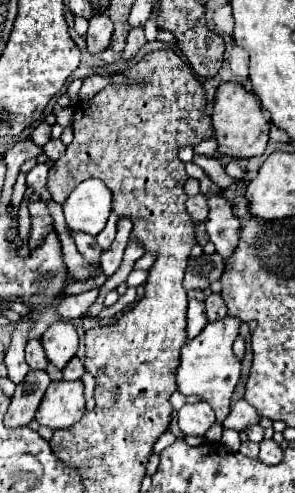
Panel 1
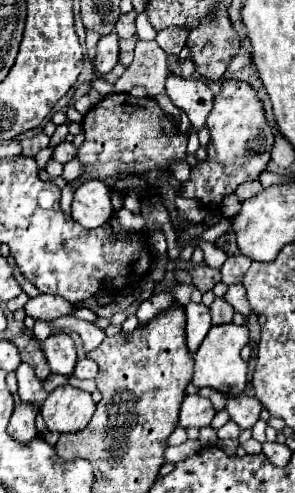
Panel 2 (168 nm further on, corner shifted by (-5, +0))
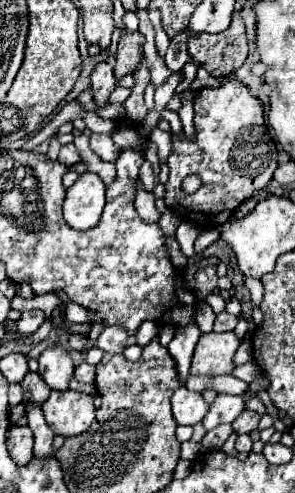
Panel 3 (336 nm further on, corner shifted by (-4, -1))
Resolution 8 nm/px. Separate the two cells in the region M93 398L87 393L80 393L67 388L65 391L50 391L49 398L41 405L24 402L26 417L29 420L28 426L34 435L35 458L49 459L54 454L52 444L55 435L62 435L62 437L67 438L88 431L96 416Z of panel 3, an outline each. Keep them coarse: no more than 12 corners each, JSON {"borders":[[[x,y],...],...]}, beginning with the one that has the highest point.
{"borders":[[[50,391],[41,404],[55,435],[88,431],[96,416],[87,393]],[[24,402],[34,457],[49,459],[55,432],[41,405]]]}

